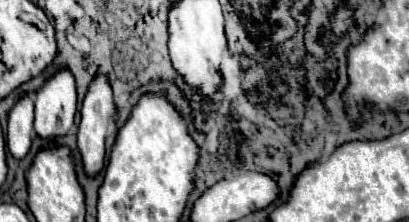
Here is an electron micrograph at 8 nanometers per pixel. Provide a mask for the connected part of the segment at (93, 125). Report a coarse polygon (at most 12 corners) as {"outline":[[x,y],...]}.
{"outline":[[94,77],[78,129],[78,151],[88,177],[106,161],[112,89]]}

